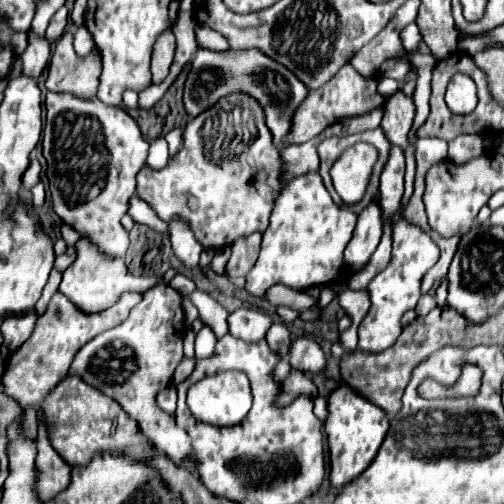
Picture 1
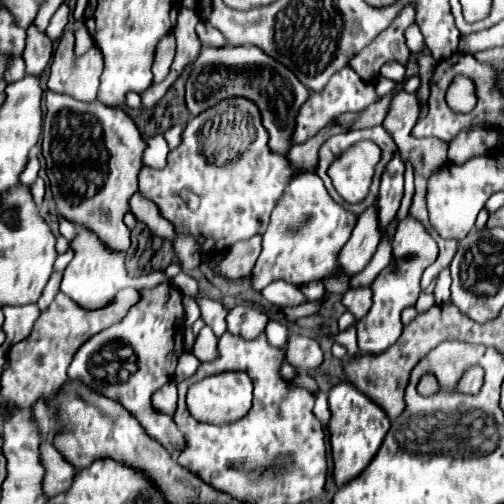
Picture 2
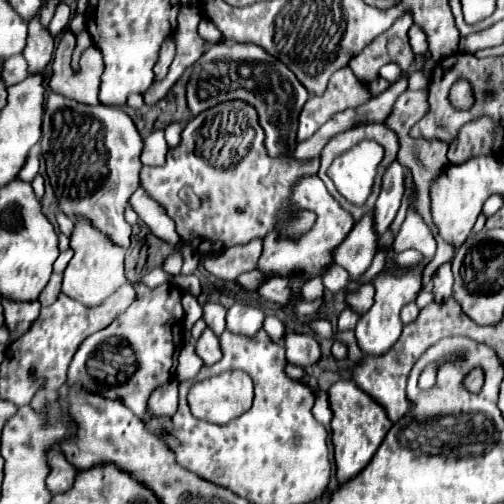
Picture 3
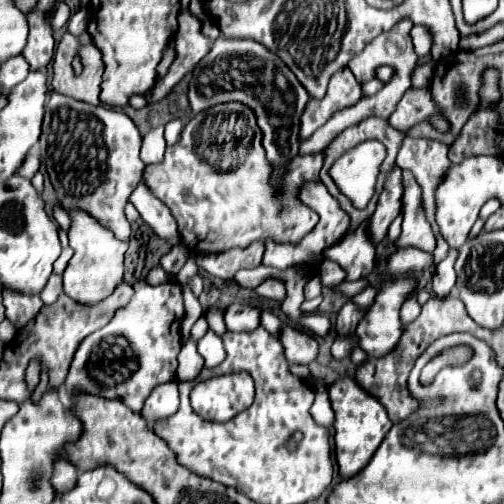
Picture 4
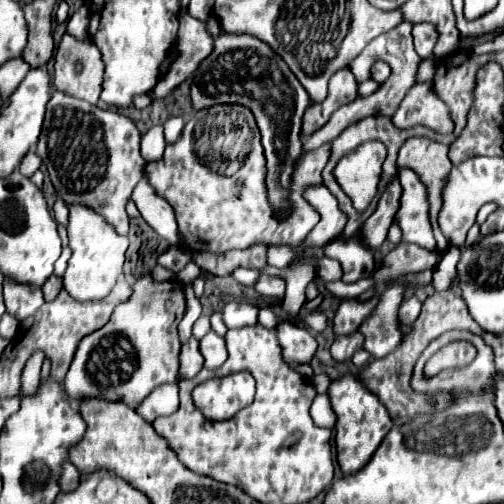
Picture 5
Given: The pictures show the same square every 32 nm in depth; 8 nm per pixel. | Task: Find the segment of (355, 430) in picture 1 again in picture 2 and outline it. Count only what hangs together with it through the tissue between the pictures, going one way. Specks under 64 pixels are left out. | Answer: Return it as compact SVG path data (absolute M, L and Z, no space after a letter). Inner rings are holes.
M340 382L336 386L330 388L328 394L328 404L330 404L330 420L328 420L328 432L330 432L330 446L332 446L332 462L334 462L334 484L338 488L342 488L348 480L354 480L372 460L372 456L376 456L388 428L390 428L390 420L386 416L386 412L372 404L372 400L368 400L360 390L352 388L352 384L348 382Z

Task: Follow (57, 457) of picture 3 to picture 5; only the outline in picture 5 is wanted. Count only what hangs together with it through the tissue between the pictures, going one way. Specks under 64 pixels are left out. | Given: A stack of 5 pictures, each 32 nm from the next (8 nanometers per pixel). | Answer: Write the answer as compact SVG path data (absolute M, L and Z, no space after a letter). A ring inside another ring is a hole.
M64 462L64 466L60 468L60 478L58 478L58 486L62 492L72 492L78 486L78 476L76 468L70 462Z

